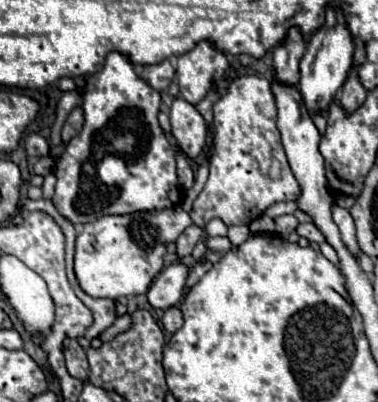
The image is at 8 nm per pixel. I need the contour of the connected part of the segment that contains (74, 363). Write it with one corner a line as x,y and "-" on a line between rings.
65,338
63,342
63,354
65,354
65,362
67,362
67,370
73,378
79,378
83,382
87,382
89,376
89,364
87,364
87,356
83,352
83,348
73,340
73,338

